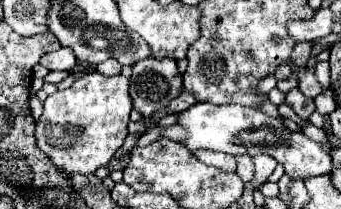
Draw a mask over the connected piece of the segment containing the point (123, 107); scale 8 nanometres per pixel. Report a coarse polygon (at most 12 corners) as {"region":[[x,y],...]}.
{"region":[[98,72],[44,100],[36,146],[94,174],[128,136],[128,78]]}

